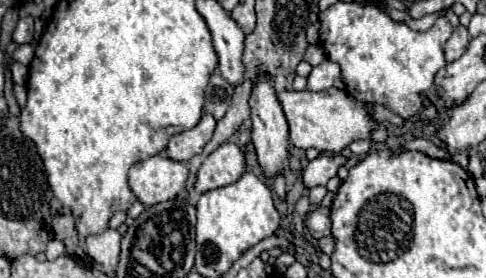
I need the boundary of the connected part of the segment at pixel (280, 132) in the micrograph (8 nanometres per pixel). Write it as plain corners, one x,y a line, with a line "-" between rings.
260,74
252,86
250,92
250,108
252,108
252,142
256,146
258,162
266,176
274,176
284,170
284,158
288,156
288,122
282,110
282,104
278,102
276,90
274,90
274,78
268,74

